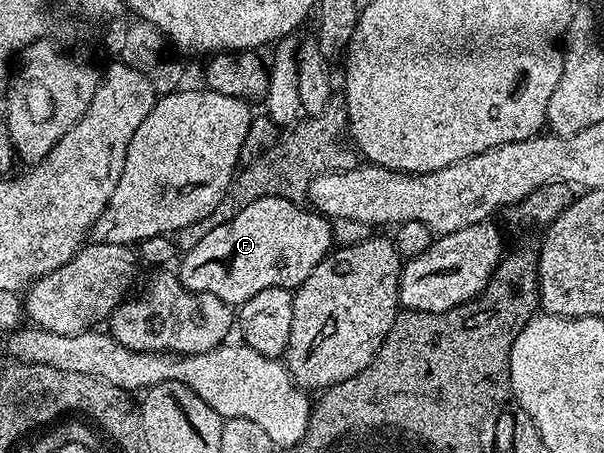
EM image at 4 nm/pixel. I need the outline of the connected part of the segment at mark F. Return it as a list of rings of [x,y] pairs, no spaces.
[[[259,197],[247,209],[235,213],[231,221],[215,225],[203,241],[192,244],[190,251],[180,256],[181,284],[189,291],[211,293],[230,305],[243,304],[263,289],[295,289],[334,250],[332,226],[326,216],[300,202],[283,197]]]

